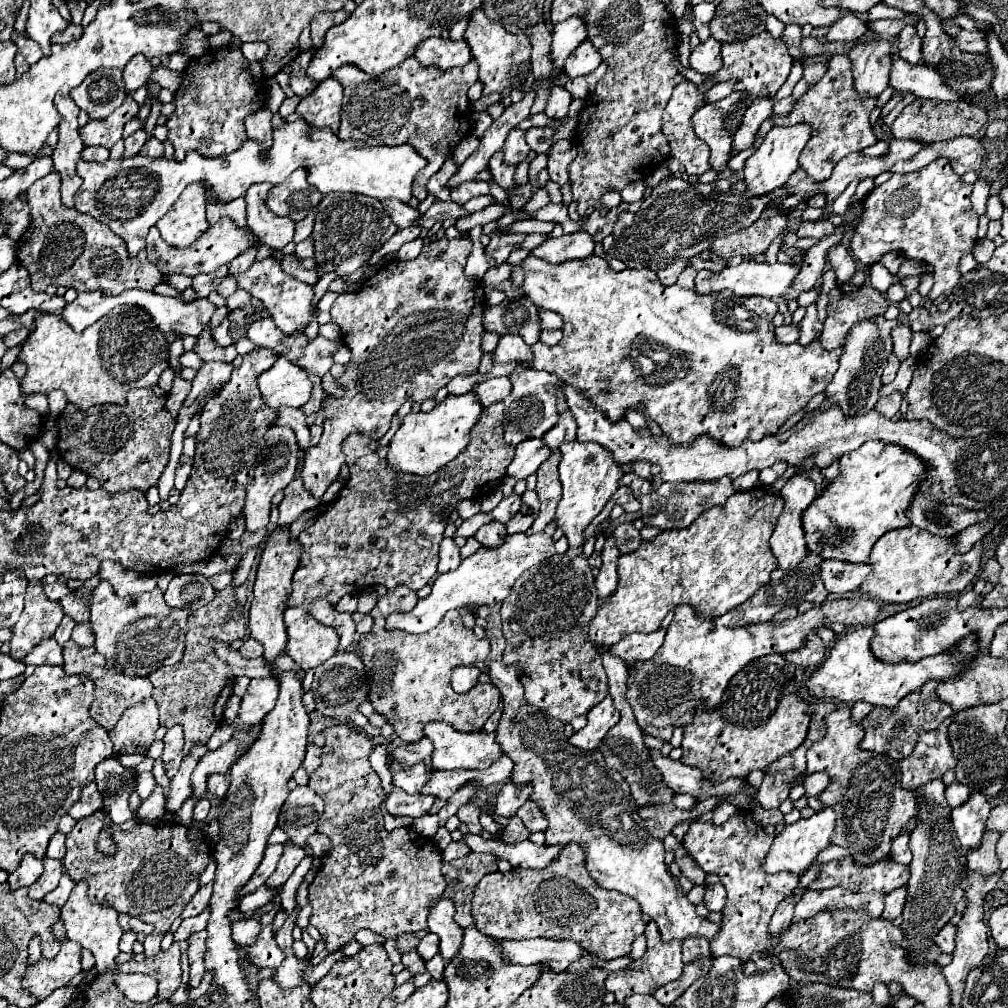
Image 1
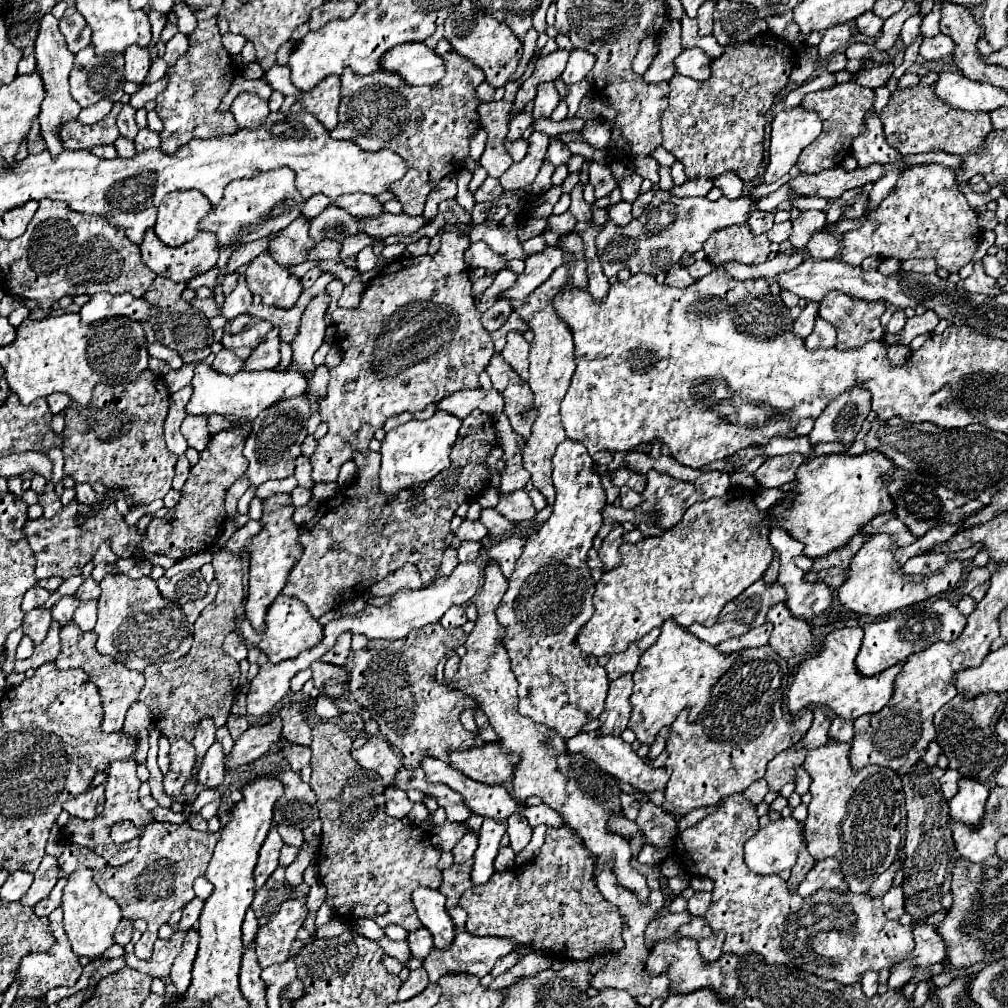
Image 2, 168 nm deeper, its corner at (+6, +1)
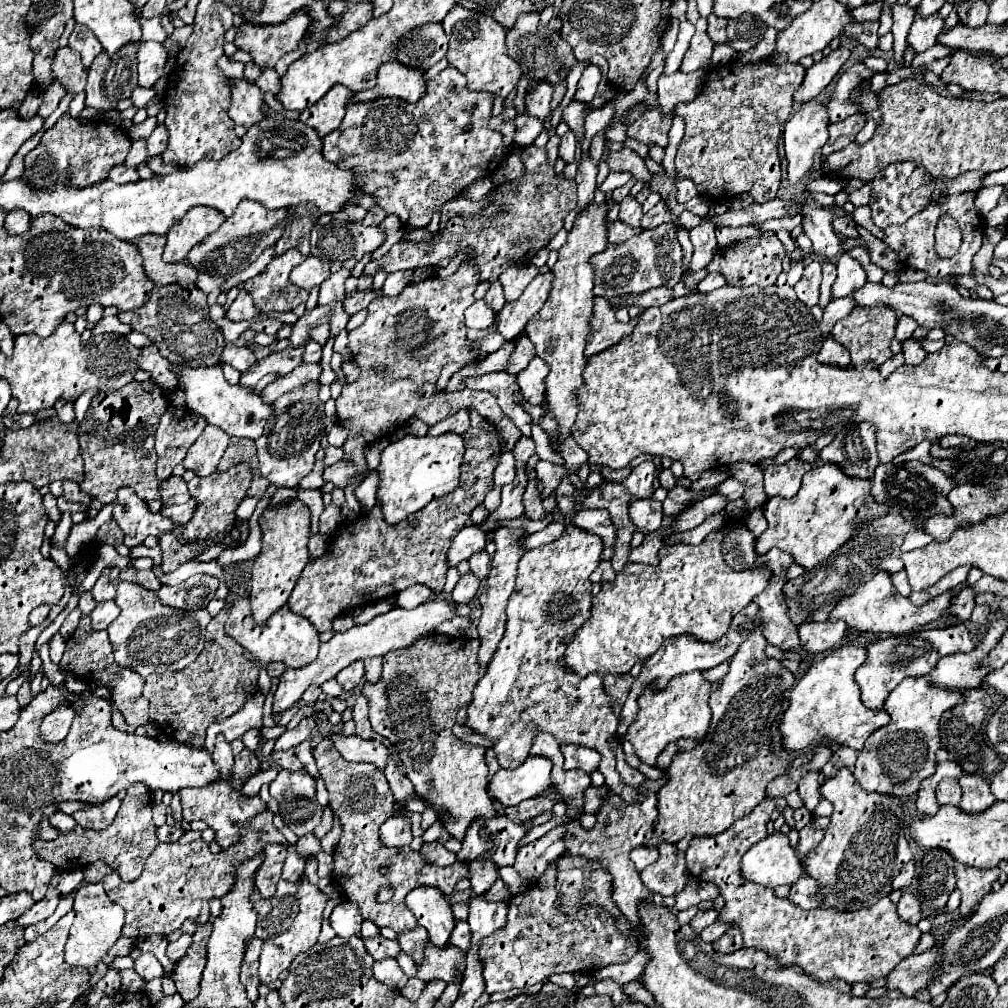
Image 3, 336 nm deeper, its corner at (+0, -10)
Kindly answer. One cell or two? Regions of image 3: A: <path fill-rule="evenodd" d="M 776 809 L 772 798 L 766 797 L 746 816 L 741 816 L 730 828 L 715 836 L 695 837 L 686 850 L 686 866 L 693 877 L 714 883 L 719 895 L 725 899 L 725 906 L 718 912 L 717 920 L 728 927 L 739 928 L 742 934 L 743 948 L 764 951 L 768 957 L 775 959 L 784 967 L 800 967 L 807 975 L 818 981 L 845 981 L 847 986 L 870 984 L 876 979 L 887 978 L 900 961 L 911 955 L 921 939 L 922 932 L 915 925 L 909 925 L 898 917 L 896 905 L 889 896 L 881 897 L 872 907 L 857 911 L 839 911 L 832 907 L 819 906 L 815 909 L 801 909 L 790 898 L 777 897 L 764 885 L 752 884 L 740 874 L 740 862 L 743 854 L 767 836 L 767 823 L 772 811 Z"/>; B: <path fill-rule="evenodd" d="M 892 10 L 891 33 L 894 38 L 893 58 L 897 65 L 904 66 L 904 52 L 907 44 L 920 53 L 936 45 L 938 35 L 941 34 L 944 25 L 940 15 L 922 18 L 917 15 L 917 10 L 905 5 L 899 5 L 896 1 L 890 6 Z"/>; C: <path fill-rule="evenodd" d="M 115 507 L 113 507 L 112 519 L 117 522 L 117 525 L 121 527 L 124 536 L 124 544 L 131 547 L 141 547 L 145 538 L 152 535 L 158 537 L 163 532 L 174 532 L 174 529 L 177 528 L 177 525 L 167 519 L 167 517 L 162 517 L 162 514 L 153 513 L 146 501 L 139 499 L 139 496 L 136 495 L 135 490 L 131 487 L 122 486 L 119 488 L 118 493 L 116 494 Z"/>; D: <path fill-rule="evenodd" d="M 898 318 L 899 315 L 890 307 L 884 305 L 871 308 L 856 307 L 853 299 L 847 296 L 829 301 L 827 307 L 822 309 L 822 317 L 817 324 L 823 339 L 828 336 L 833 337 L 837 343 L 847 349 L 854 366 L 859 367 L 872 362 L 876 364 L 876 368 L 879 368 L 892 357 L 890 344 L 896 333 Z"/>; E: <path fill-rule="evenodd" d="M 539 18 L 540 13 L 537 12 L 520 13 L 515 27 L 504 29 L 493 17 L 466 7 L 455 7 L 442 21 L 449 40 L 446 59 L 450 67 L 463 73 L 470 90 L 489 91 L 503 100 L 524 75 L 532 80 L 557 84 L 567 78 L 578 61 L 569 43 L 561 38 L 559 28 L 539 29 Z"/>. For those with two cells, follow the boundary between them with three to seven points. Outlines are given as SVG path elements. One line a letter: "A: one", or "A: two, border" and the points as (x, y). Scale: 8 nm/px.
A: one
B: two, border (917, 15), (910, 24), (905, 40), (907, 43)
C: one
D: two, border (855, 305), (832, 327), (830, 335)
E: two, border (506, 29), (505, 44), (507, 53), (518, 63), (523, 75)

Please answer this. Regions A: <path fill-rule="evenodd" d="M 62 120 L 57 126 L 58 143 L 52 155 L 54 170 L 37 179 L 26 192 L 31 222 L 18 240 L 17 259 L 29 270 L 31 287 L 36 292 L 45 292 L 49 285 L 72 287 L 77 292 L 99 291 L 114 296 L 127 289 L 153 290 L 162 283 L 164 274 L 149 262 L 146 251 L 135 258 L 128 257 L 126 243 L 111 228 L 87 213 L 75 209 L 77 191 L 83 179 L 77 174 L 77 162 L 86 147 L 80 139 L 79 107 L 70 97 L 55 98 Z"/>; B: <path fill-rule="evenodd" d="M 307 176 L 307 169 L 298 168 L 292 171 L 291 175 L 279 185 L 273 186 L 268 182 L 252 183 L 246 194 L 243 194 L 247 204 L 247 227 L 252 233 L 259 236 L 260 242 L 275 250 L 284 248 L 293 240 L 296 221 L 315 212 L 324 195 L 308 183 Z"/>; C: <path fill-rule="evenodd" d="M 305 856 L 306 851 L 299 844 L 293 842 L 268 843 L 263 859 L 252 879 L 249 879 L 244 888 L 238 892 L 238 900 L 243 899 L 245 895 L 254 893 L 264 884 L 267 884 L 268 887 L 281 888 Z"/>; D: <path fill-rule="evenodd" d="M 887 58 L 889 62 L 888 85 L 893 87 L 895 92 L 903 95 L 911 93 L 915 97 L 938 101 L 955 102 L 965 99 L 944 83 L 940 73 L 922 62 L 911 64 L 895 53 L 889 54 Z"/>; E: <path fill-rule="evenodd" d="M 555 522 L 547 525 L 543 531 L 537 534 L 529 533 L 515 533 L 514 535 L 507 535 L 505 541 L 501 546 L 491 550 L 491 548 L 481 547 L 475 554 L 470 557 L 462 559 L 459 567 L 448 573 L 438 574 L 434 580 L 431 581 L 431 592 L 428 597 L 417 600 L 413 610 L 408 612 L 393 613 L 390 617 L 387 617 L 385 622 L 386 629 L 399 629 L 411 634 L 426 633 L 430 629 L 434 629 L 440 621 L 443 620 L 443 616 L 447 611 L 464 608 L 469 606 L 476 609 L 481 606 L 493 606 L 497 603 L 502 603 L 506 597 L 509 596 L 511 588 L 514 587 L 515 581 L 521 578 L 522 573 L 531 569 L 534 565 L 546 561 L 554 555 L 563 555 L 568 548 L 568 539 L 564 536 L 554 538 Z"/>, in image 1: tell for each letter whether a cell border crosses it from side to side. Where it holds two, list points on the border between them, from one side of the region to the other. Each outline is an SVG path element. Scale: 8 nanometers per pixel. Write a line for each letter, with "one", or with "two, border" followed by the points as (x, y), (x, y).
A: two, border (54, 170), (58, 172), (60, 177), (59, 194), (62, 202), (74, 209)
B: two, border (274, 186), (266, 194), (266, 204), (275, 214), (284, 215), (295, 222)
C: two, border (284, 844), (280, 859), (266, 880), (266, 883)
D: one
E: one

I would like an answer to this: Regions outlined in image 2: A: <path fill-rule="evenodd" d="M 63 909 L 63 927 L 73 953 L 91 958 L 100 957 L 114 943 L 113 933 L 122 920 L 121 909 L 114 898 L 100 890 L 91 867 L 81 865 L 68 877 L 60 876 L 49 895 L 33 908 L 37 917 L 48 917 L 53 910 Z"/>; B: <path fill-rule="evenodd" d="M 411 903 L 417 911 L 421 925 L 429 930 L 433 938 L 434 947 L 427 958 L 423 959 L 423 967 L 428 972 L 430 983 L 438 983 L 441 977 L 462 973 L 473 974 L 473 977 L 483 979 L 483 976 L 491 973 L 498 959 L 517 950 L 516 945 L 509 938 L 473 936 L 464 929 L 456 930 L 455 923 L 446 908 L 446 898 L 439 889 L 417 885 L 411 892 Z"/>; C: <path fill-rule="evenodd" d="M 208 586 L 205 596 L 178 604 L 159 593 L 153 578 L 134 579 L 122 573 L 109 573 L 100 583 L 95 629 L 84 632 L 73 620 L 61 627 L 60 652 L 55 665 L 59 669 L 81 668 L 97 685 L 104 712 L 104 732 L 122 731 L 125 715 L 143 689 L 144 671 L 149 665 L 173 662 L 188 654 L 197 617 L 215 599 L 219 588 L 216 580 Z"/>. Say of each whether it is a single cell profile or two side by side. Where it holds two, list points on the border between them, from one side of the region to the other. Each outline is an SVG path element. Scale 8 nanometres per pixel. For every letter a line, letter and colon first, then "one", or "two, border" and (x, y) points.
A: two, border (68, 877), (61, 892), (61, 906)
B: two, border (456, 930), (447, 946), (443, 948), (433, 947)
C: two, border (93, 631), (97, 635), (96, 649), (101, 654), (109, 655), (128, 669), (143, 672)

